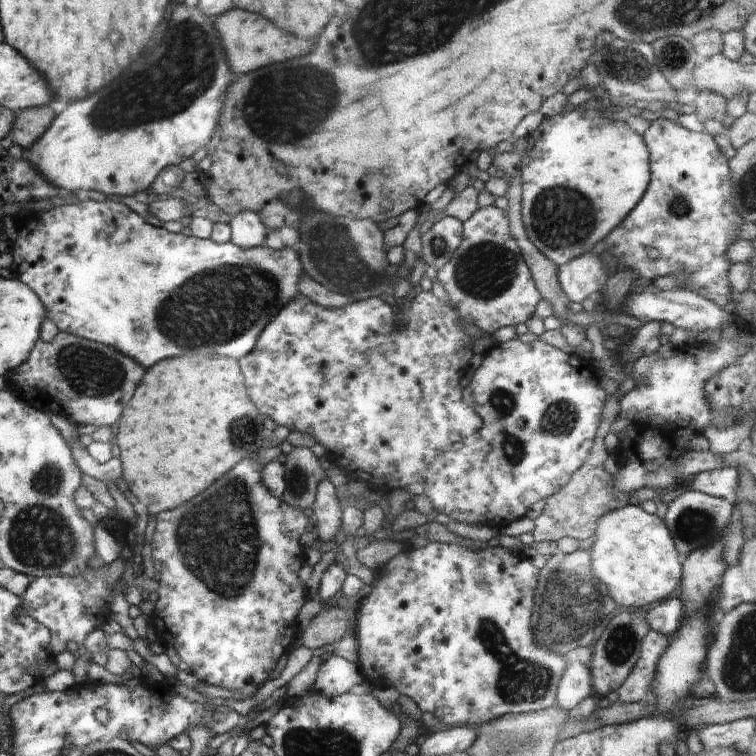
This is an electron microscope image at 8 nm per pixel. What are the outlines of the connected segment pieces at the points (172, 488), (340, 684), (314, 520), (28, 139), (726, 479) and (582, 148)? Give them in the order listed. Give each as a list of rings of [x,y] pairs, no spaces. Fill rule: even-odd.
[[[190,355],[162,360],[146,370],[134,396],[130,398],[130,404],[124,408],[118,440],[115,441],[120,446],[123,478],[130,492],[146,504],[149,515],[157,515],[188,502],[192,496],[208,488],[216,478],[234,468],[235,464],[258,452],[266,432],[263,416],[248,396],[239,361],[232,357],[204,358]],[[200,416],[204,416],[206,424],[216,422],[216,426],[202,432],[202,438]],[[228,424],[232,426],[230,436],[224,430]]]
[[[333,654],[320,665],[314,682],[314,692],[322,693],[324,696],[342,696],[350,693],[352,686],[365,681],[358,663]]]
[[[325,478],[318,484],[316,498],[312,502],[309,524],[314,528],[318,540],[334,542],[337,531],[342,526],[342,510],[337,488]]]
[[[50,105],[30,107],[15,114],[11,137],[26,153],[52,124],[55,113]]]
[[[733,467],[714,468],[708,472],[698,473],[691,486],[691,491],[708,496],[724,498],[735,503],[735,492],[739,485],[739,473]]]
[[[590,100],[575,110],[545,117],[523,142],[519,168],[524,230],[530,242],[558,267],[604,240],[634,210],[651,179],[650,155],[644,137],[634,132],[625,120],[612,122],[605,118],[598,102]]]

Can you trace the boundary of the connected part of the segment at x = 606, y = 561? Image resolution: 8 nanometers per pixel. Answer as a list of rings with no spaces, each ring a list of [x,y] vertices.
[[[626,505],[608,512],[608,516],[602,516],[598,521],[595,536],[596,540],[591,546],[590,568],[594,576],[607,587],[612,600],[620,609],[644,608],[652,602],[662,602],[665,598],[676,595],[683,575],[683,557],[676,550],[664,519],[647,513],[640,505]]]

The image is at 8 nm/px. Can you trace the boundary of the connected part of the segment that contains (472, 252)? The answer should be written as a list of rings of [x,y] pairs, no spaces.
[[[494,205],[479,207],[463,222],[462,242],[452,254],[452,258],[440,268],[437,279],[444,286],[448,300],[454,304],[463,322],[490,336],[502,326],[516,326],[526,322],[534,315],[536,304],[542,300],[540,292],[536,290],[531,270],[511,235],[506,211]]]

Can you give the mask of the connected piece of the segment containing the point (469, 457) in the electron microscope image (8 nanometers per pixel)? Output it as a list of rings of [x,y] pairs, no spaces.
[[[517,338],[502,343],[493,342],[483,358],[482,364],[473,371],[472,380],[470,379],[465,386],[466,388],[462,389],[462,398],[468,400],[477,410],[478,416],[482,420],[482,428],[478,428],[466,440],[454,442],[450,448],[444,450],[438,458],[434,459],[434,462],[430,464],[430,468],[426,469],[424,494],[430,498],[437,516],[442,520],[452,520],[459,523],[468,522],[468,524],[475,522],[478,525],[487,525],[493,529],[501,530],[515,520],[526,516],[534,502],[540,502],[540,500],[556,494],[580,470],[594,446],[596,431],[600,428],[601,412],[608,396],[604,391],[604,387],[600,384],[599,377],[601,374],[598,373],[597,368],[590,365],[588,360],[575,356],[569,351],[558,350],[558,348],[554,348],[554,346],[550,346],[550,344],[546,344],[540,339],[530,343],[521,342]]]

